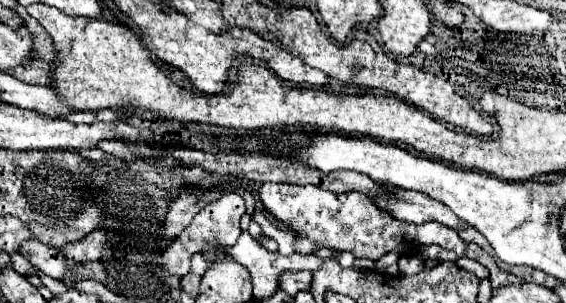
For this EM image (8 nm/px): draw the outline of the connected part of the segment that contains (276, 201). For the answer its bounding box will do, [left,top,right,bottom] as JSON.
[260,182,466,260]

